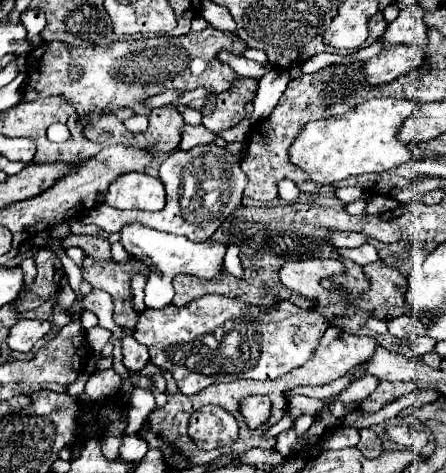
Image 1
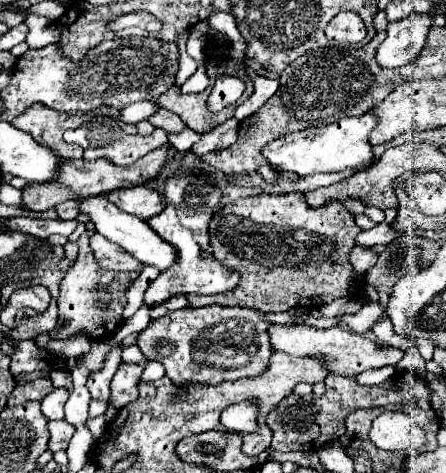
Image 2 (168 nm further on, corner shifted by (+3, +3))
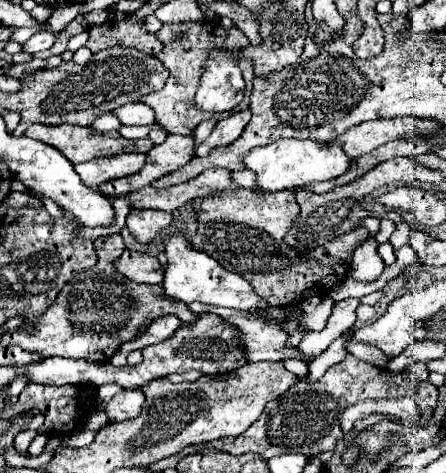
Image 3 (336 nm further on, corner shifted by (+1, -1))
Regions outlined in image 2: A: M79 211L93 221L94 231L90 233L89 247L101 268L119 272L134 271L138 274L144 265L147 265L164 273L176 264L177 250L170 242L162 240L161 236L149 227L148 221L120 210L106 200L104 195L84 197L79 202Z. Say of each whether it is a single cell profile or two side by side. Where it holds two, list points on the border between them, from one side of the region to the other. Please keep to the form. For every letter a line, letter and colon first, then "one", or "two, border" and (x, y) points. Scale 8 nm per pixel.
A: two, border (94, 231), (98, 231), (104, 237), (120, 245), (143, 265)

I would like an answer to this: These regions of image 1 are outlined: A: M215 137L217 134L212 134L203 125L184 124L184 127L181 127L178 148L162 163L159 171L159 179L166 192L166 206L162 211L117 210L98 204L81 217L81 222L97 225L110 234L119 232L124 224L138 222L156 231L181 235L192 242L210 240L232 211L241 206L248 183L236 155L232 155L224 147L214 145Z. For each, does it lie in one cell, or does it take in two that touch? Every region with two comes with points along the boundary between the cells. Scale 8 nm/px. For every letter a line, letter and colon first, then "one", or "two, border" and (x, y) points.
A: two, border (212, 144), (198, 144), (186, 150), (177, 150)

